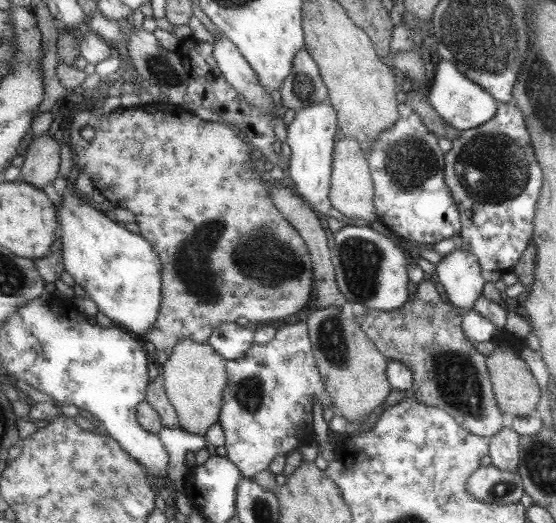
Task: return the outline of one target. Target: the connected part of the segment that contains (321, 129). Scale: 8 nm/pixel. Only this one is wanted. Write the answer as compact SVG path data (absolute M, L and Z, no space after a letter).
M329 101L312 102L302 110L296 110L294 120L288 125L286 144L291 148L291 158L287 161L290 178L295 184L293 191L317 214L344 220L344 214L332 206L330 199L332 152L339 139L338 112Z

